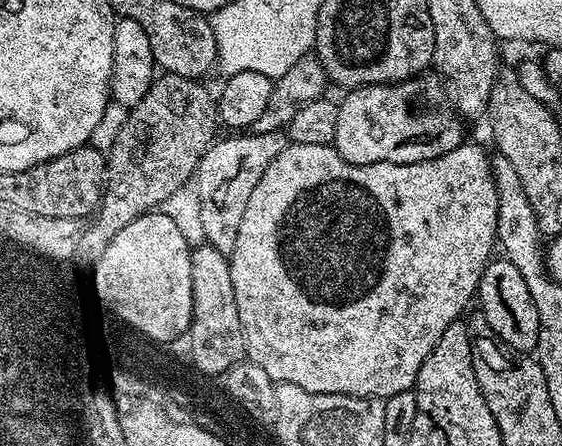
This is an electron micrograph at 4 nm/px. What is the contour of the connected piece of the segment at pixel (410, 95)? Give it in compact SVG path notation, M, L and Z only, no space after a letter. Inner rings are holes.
M420 75L410 77L407 81L394 81L392 85L363 85L359 89L350 90L346 94L344 101L338 102L339 110L337 111L337 135L333 142L333 148L341 155L341 159L345 159L354 165L368 165L369 163L397 163L398 165L408 165L409 163L421 163L429 159L437 159L441 155L445 155L449 151L453 151L458 145L464 144L463 125L458 113L455 112L455 106L451 104L450 97L447 96L447 91L444 82L435 75Z

